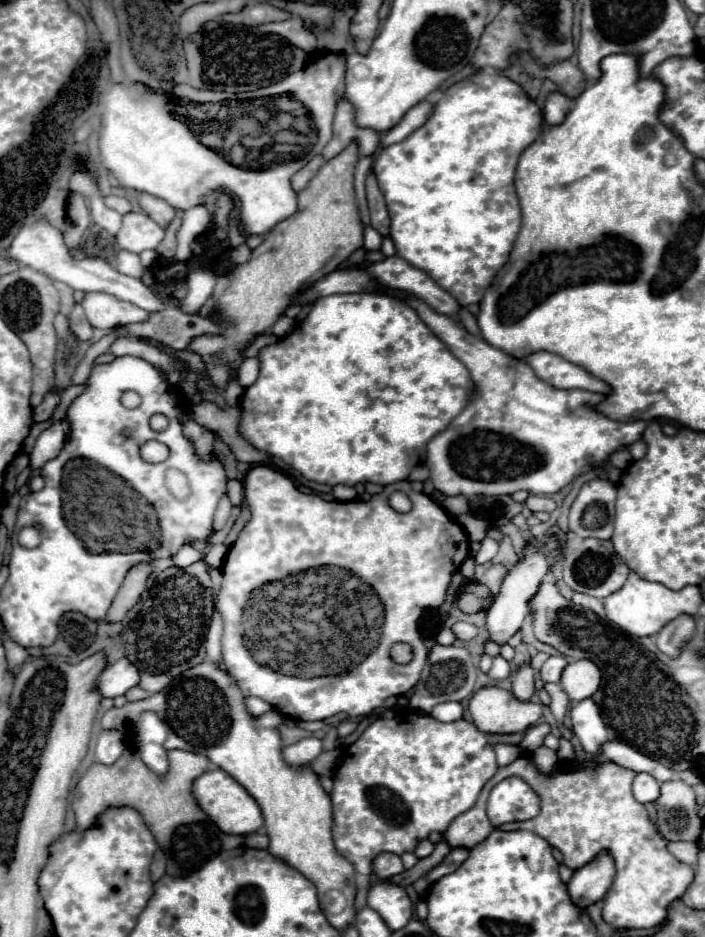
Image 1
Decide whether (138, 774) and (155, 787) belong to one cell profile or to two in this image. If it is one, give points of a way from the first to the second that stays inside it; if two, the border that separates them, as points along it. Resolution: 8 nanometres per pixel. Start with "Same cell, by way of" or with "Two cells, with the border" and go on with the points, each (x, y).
Same cell, by way of (147, 778)

